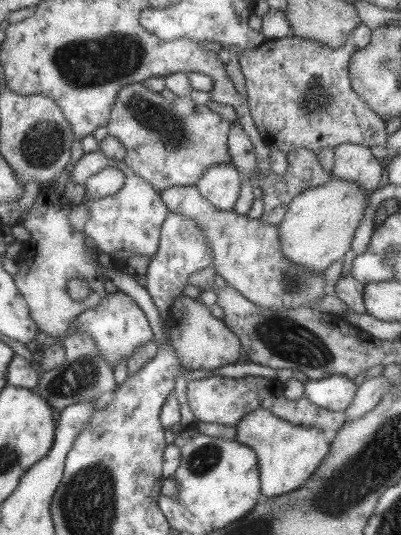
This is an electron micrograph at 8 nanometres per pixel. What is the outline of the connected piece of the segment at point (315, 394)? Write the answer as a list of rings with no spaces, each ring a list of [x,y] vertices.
[[[328,375],[323,379],[301,378],[301,382],[302,397],[329,411],[343,411],[351,403],[356,390],[352,379],[344,375]]]

